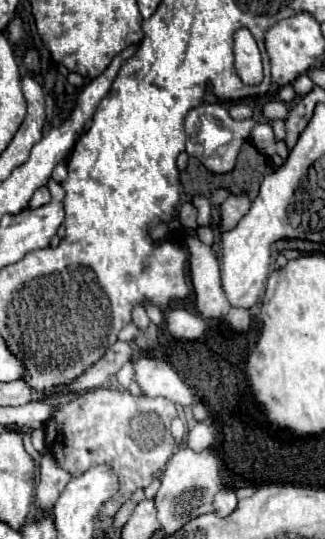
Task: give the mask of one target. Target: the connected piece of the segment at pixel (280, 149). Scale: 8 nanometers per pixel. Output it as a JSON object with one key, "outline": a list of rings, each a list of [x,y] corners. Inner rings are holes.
{"outline":[[[264,122],[264,124],[256,124],[254,132],[250,134],[250,142],[252,142],[264,156],[268,156],[268,158],[274,156],[274,154],[278,154],[280,158],[286,160],[286,156],[288,156],[286,144],[274,136],[272,126],[270,126],[268,122]]]}

